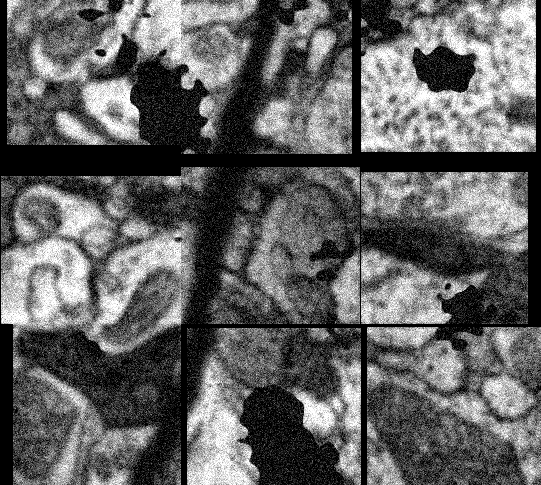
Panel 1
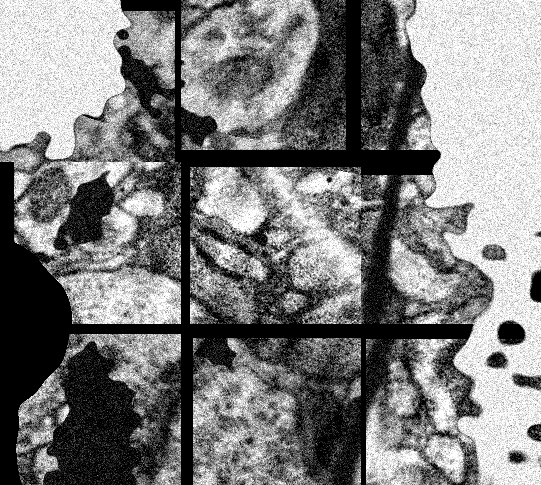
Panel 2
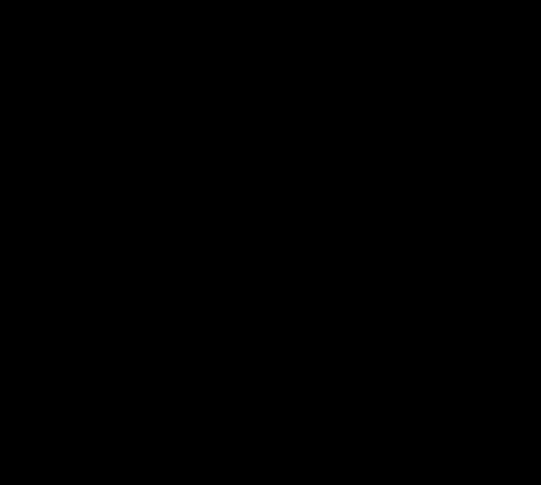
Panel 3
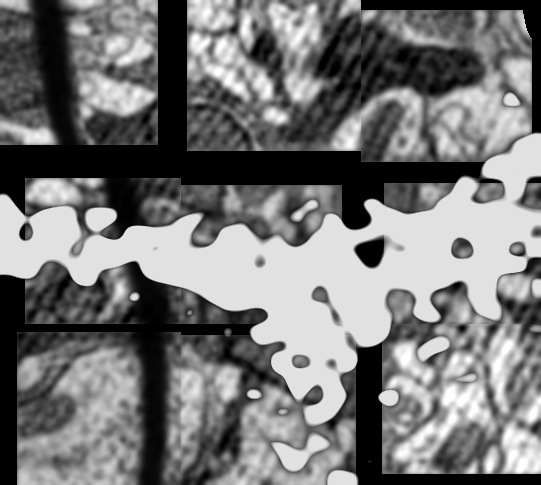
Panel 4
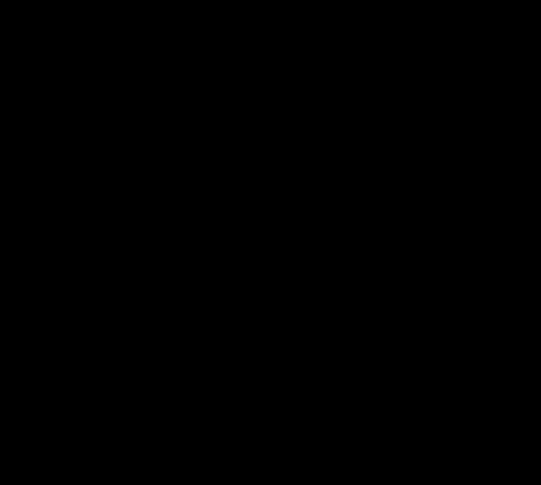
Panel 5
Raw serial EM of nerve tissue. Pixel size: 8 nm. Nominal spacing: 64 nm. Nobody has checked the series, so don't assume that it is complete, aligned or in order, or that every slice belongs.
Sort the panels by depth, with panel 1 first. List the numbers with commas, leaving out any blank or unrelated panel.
1, 4, 2

